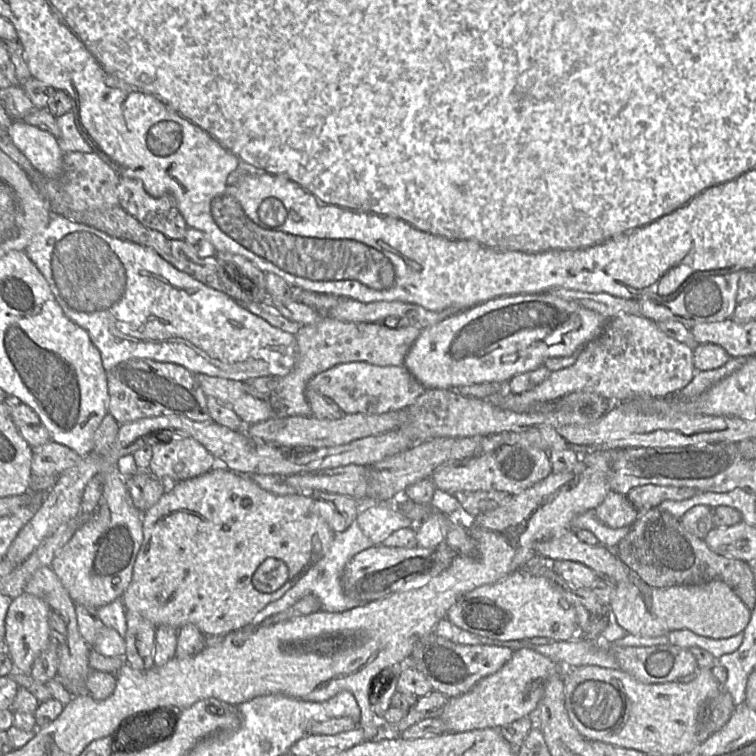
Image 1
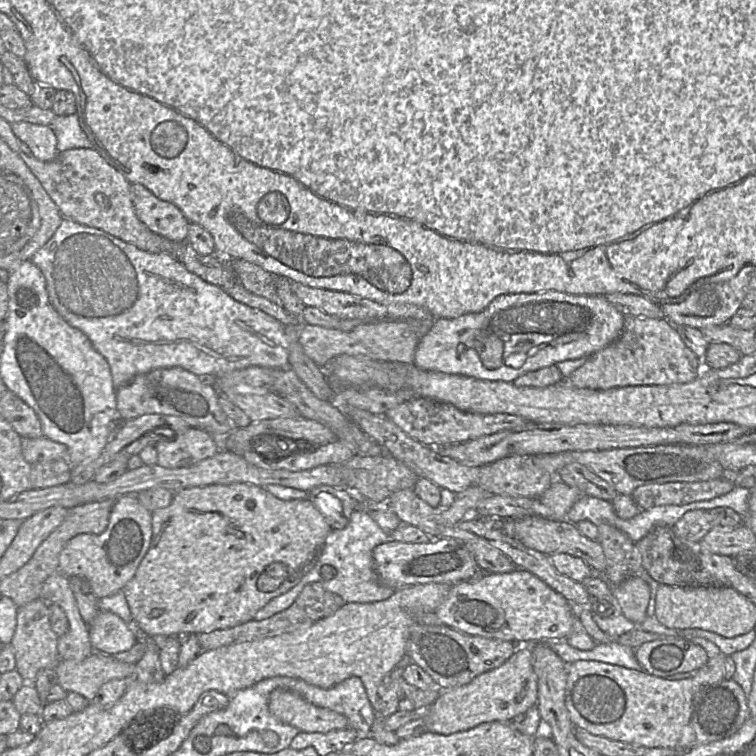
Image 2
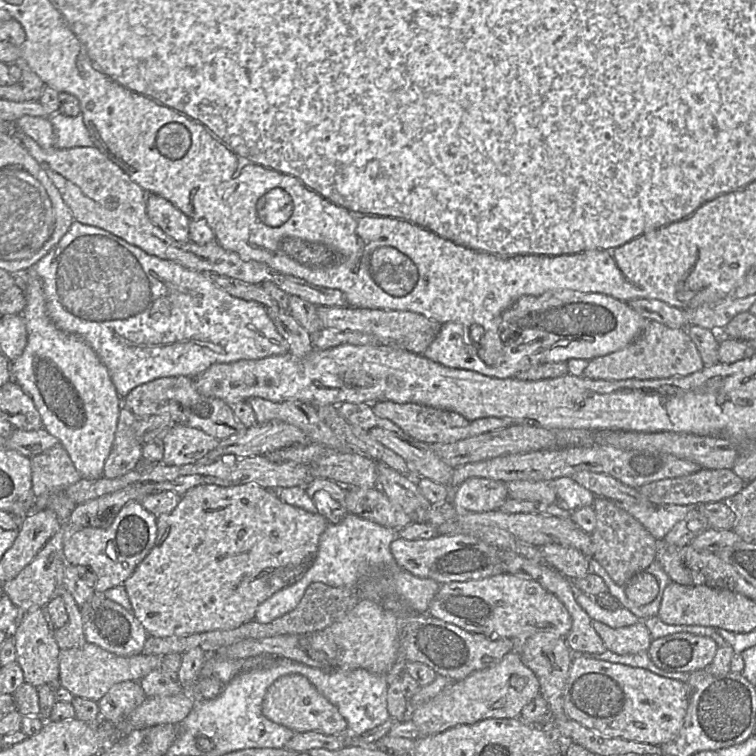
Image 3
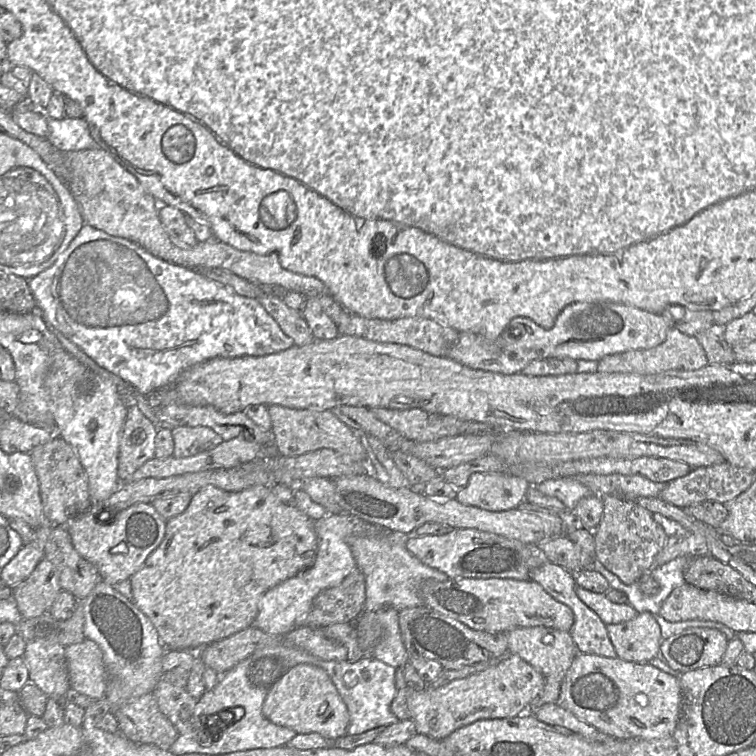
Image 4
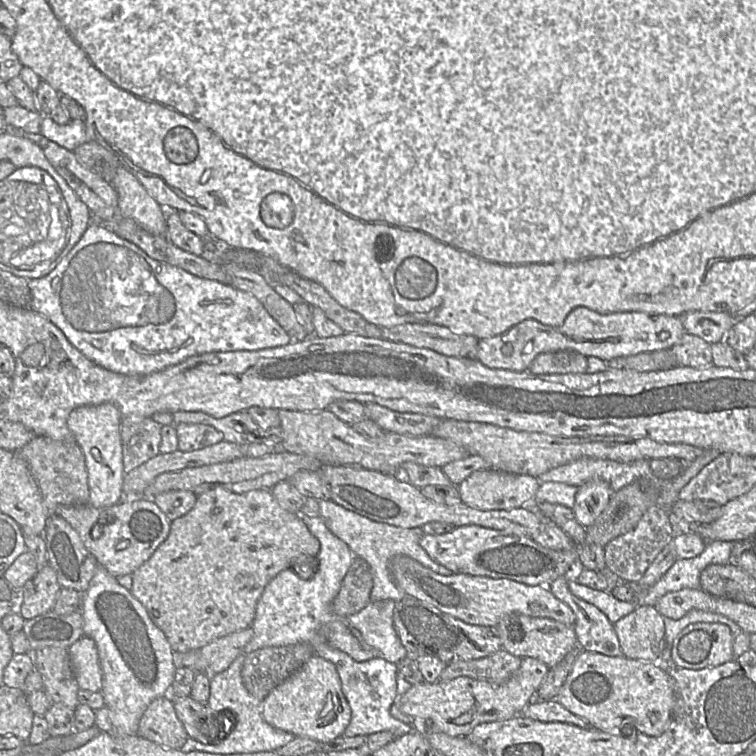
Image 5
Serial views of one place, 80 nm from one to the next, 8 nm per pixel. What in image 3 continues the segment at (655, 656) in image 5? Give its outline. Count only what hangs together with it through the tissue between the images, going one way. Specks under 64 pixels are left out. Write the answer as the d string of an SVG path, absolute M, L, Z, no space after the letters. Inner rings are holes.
M592 620L592 624L606 648L619 655L647 652L652 642L650 632L641 620L621 628L611 628L597 620Z

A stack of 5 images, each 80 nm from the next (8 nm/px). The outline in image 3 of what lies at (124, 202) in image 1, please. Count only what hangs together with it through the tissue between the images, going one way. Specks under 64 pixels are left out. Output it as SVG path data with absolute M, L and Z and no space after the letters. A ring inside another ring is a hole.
M148 193L146 212L151 222L166 235L177 242L190 242L190 219L168 200Z

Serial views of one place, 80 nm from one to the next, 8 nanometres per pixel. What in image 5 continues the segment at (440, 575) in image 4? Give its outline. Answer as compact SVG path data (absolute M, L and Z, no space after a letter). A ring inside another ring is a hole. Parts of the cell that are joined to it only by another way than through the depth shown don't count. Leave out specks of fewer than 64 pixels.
M320 500L319 503L319 516L324 520L328 529L348 545L355 557L359 557L368 563L373 578L370 602L386 599L398 602L406 596L405 592L395 584L390 573L390 561L397 555L408 556L418 561L424 567L443 576L455 574L446 567L432 560L420 546L420 539L424 535L421 527L409 529L396 527L372 521L345 509L331 500Z

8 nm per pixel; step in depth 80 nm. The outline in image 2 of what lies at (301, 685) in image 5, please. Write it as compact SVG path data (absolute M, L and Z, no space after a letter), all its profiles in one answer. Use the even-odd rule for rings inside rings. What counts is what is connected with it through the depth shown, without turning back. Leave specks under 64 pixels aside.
M284 689L271 692L268 708L279 721L306 733L327 733L349 727L349 721L344 715L317 707Z

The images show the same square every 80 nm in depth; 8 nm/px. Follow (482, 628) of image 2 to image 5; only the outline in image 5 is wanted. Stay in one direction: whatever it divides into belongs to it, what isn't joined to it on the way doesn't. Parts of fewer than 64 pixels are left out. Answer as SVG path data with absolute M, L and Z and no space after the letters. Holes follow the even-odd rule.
M405 555L391 559L390 573L395 584L406 595L427 602L468 624L495 627L503 617L511 613L550 618L567 626L575 623L573 610L556 598L545 585L530 586L510 579L467 574L443 576Z

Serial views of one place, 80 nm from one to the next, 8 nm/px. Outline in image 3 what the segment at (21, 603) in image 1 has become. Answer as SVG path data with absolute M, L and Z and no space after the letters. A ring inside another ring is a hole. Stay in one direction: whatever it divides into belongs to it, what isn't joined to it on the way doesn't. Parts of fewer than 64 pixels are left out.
M34 608L22 612L13 639L16 662L23 671L24 682L36 688L45 684L59 686L59 654L61 650L55 641L53 627L49 622L45 608Z

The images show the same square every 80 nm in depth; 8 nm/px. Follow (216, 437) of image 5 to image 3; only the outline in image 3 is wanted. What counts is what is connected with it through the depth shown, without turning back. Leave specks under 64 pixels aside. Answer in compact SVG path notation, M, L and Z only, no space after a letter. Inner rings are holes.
M180 424L169 429L162 440L164 454L161 463L166 466L195 464L220 442L200 429Z

